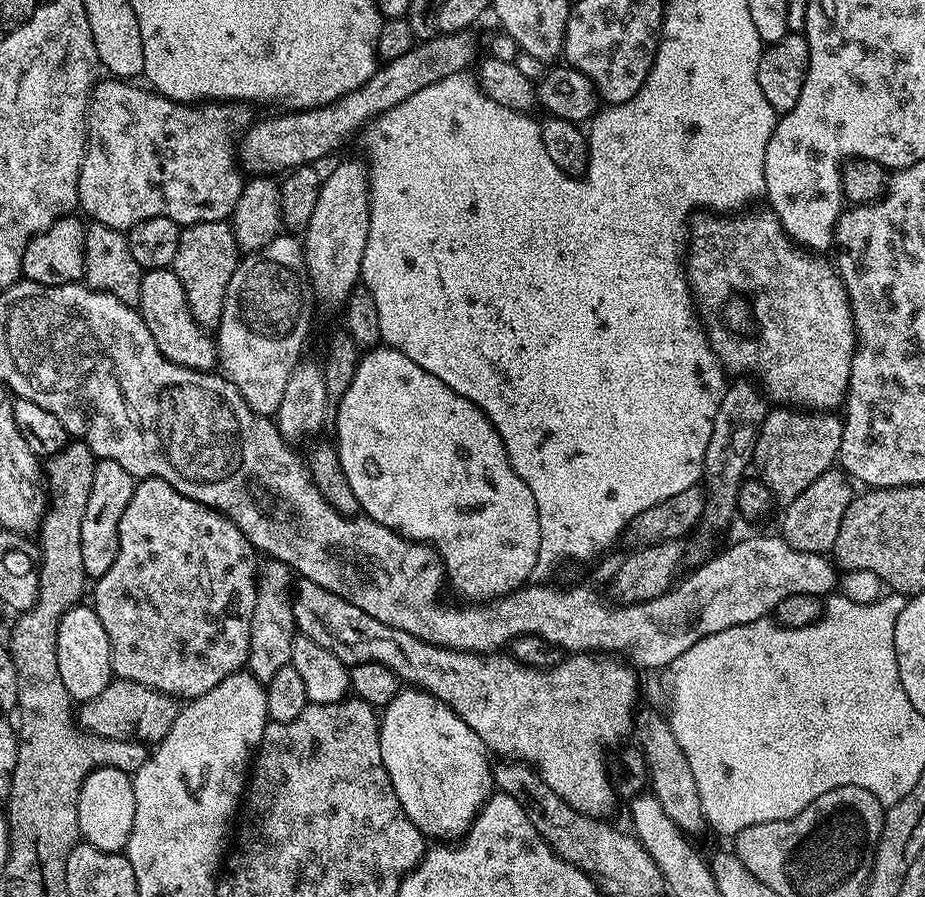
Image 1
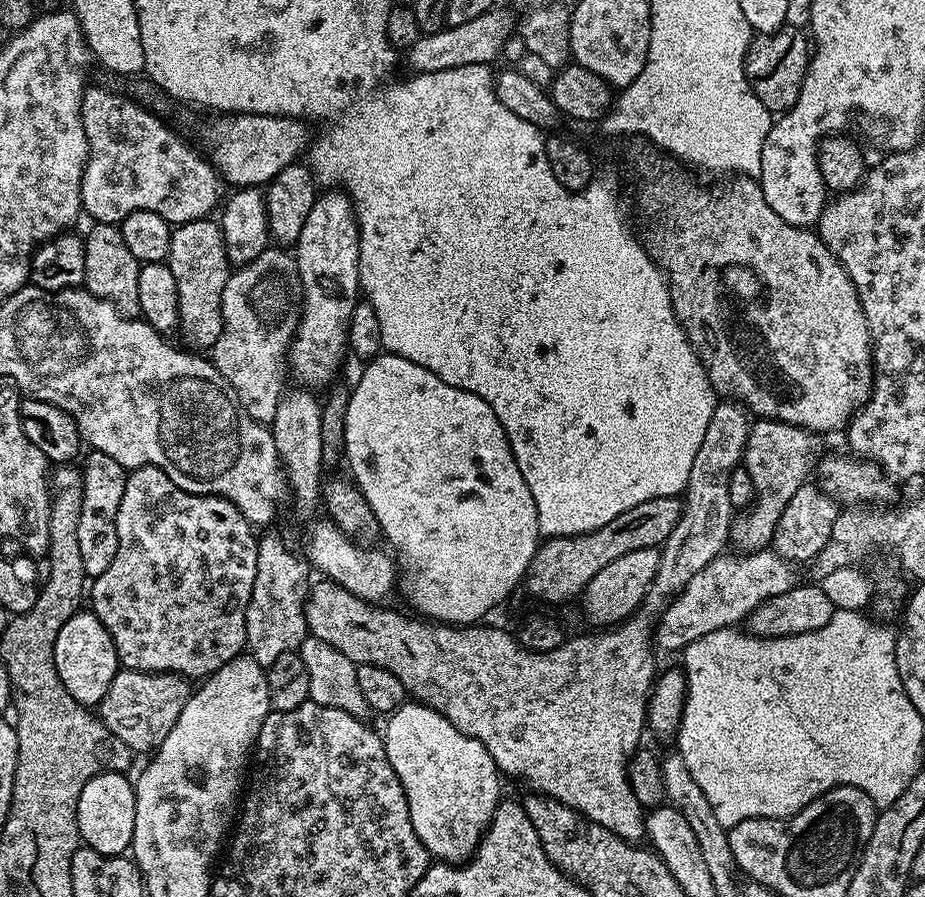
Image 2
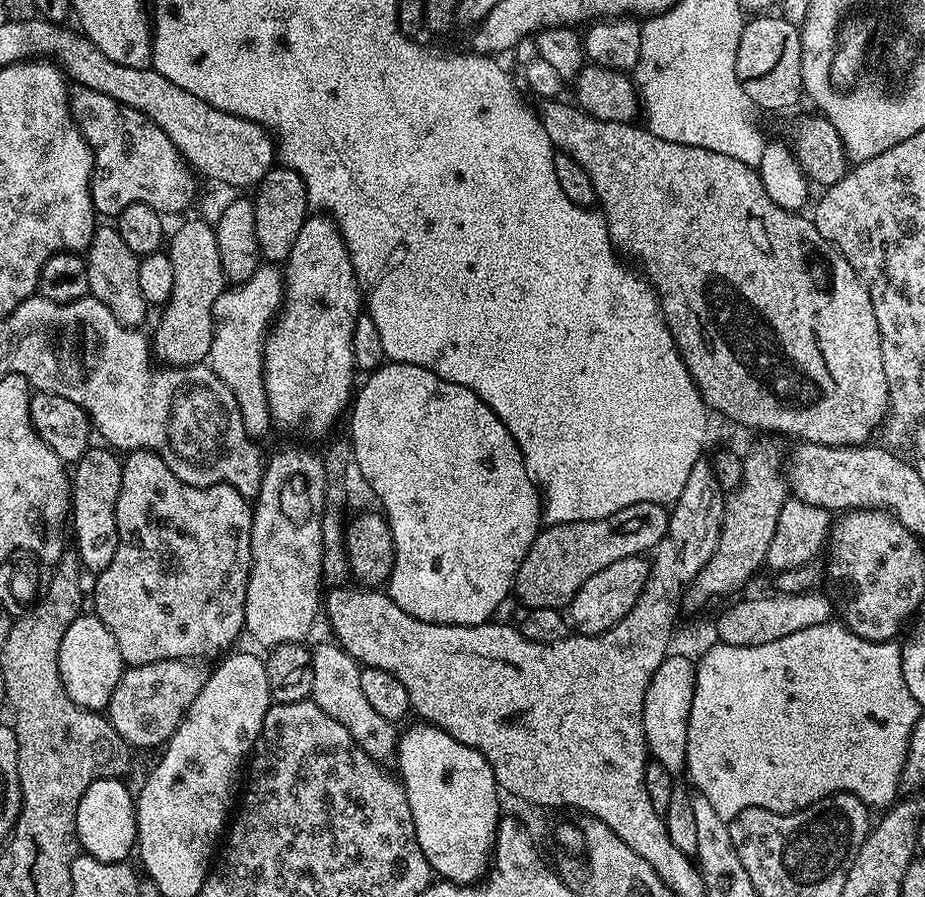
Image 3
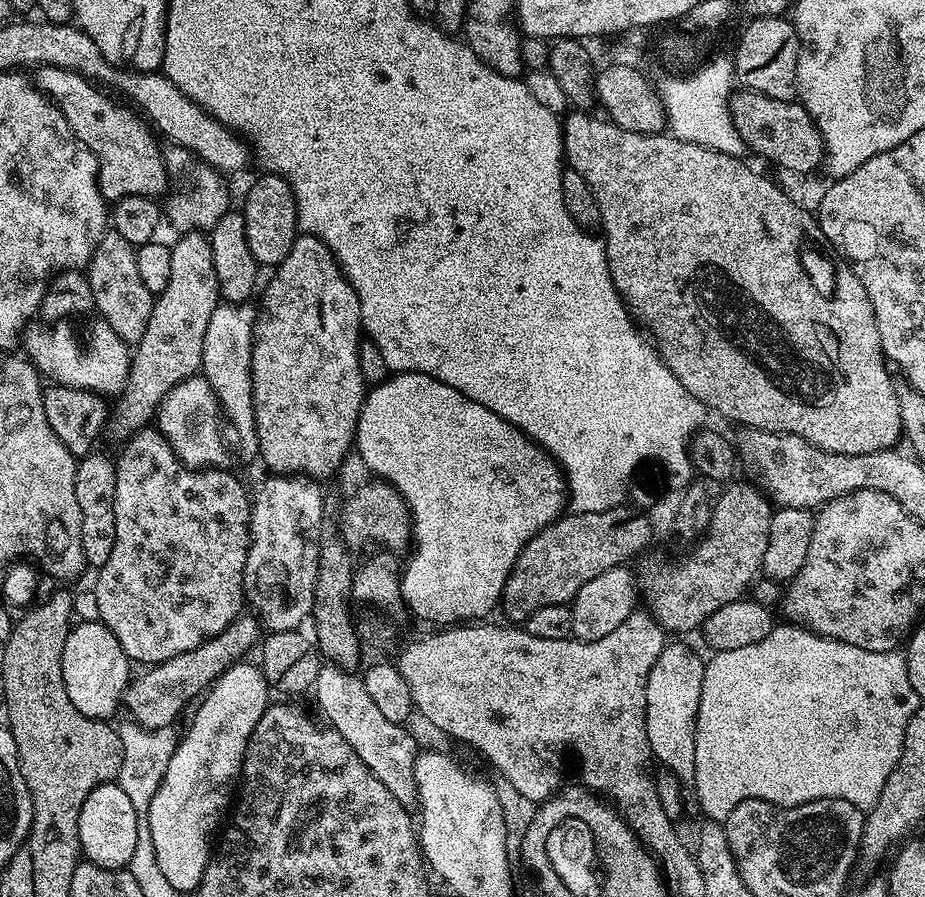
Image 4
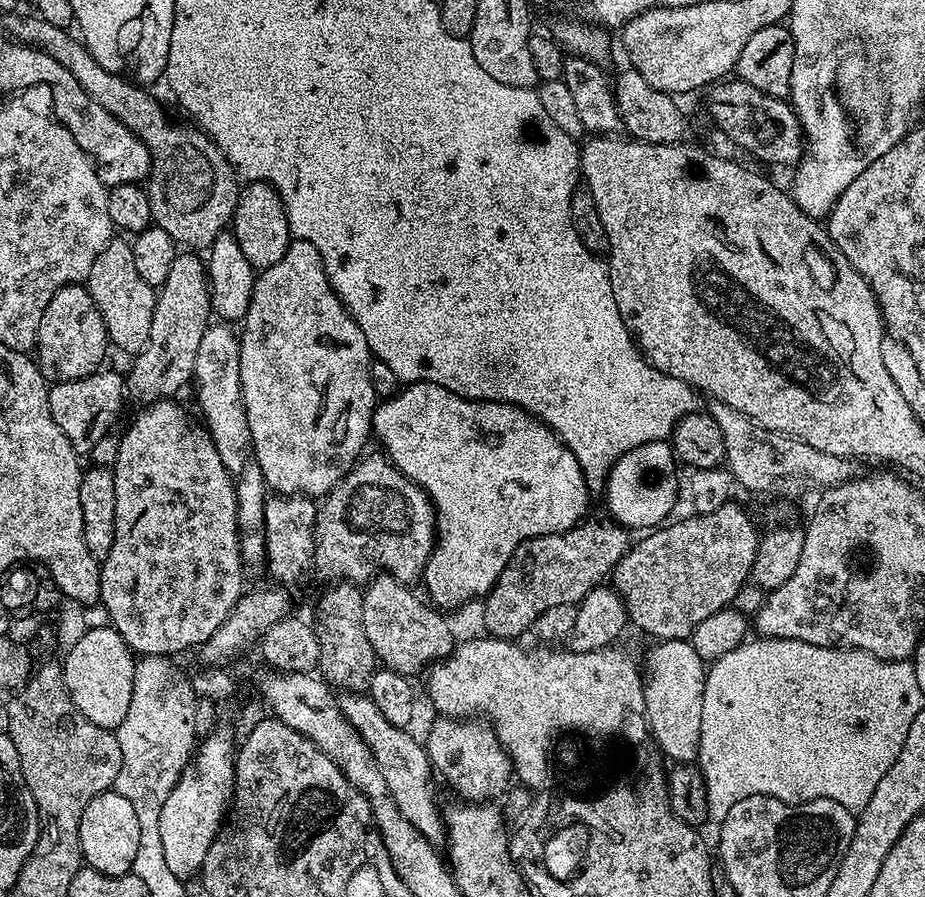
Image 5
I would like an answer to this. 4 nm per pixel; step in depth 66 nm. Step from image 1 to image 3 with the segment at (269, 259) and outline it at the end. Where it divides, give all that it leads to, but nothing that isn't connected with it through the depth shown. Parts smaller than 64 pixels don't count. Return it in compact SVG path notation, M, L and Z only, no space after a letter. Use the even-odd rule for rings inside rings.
M268 262L261 263L249 280L229 287L214 302L212 321L216 323L216 328L212 331L210 354L206 363L208 367L214 370L214 374L218 374L218 378L222 378L222 382L226 382L226 386L230 386L230 390L236 393L236 400L240 404L244 426L249 430L255 429L255 424L260 420L260 412L262 416L262 396L257 388L264 374L264 338L283 303L284 273L279 267Z

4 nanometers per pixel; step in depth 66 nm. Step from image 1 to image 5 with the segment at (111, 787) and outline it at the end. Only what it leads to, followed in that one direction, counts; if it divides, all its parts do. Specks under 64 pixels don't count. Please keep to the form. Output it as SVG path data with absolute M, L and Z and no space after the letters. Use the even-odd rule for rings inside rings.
M114 790L103 792L102 795L90 802L90 806L86 806L86 810L82 814L80 855L83 863L107 876L127 876L132 870L134 854L138 854L139 837L138 814L134 814L134 806L130 806L130 802L126 802L126 798L122 798L122 794L118 794Z

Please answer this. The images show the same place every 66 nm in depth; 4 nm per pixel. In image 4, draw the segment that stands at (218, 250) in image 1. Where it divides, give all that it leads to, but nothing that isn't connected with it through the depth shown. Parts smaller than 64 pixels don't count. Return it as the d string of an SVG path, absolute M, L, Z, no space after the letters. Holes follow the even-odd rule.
M185 232L177 244L171 245L170 283L152 301L150 322L146 322L146 334L142 334L140 343L135 345L128 365L128 380L124 391L115 401L116 409L107 413L102 429L103 439L115 446L123 446L153 419L160 401L186 378L197 375L202 366L202 342L206 338L206 326L210 326L210 314L214 314L216 305L221 303L218 278L214 274L214 254L211 239L204 232Z

